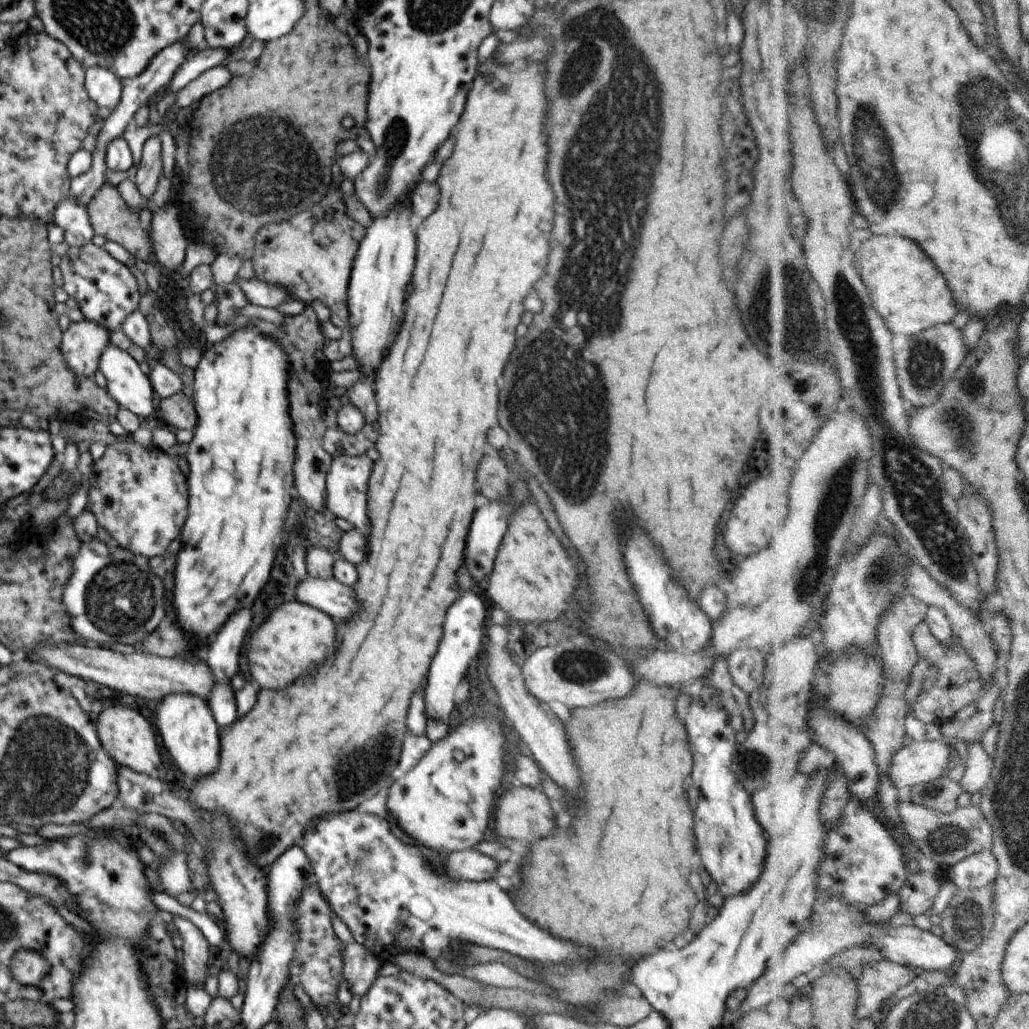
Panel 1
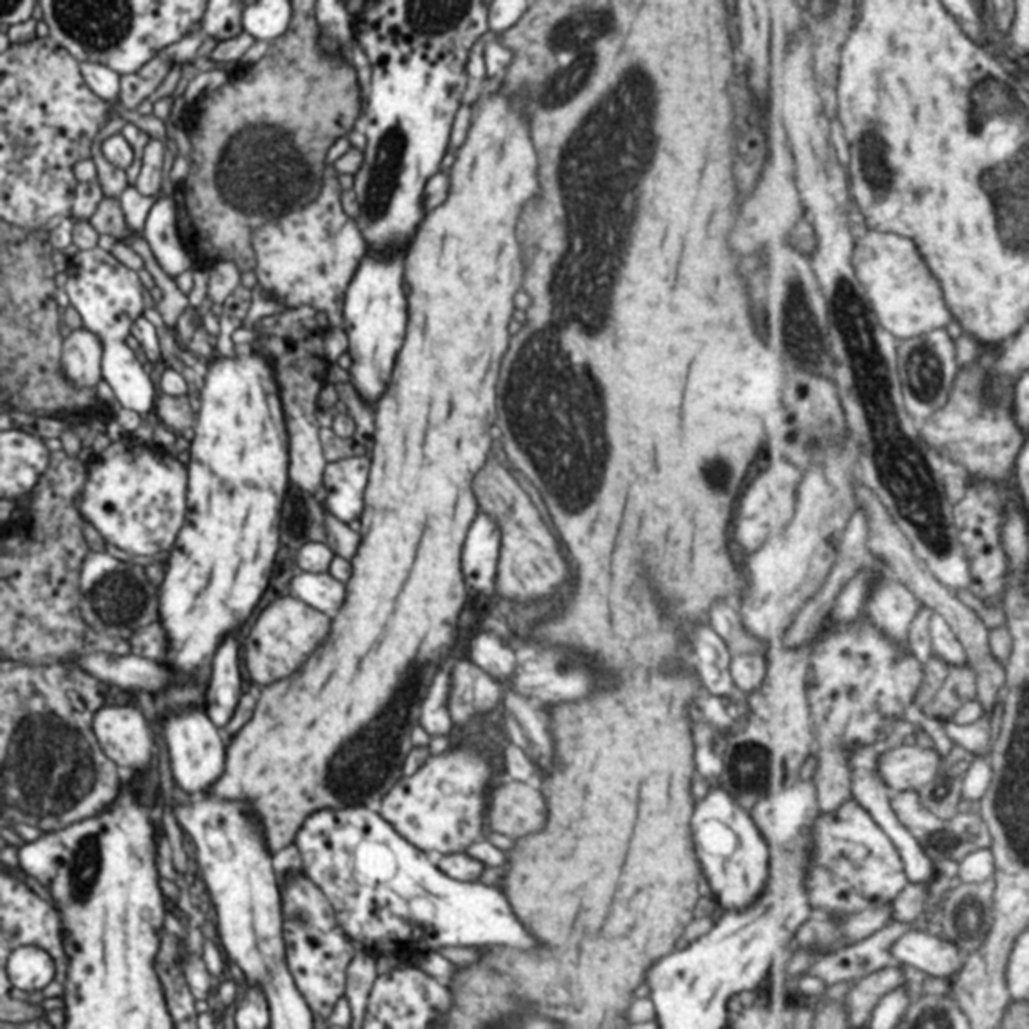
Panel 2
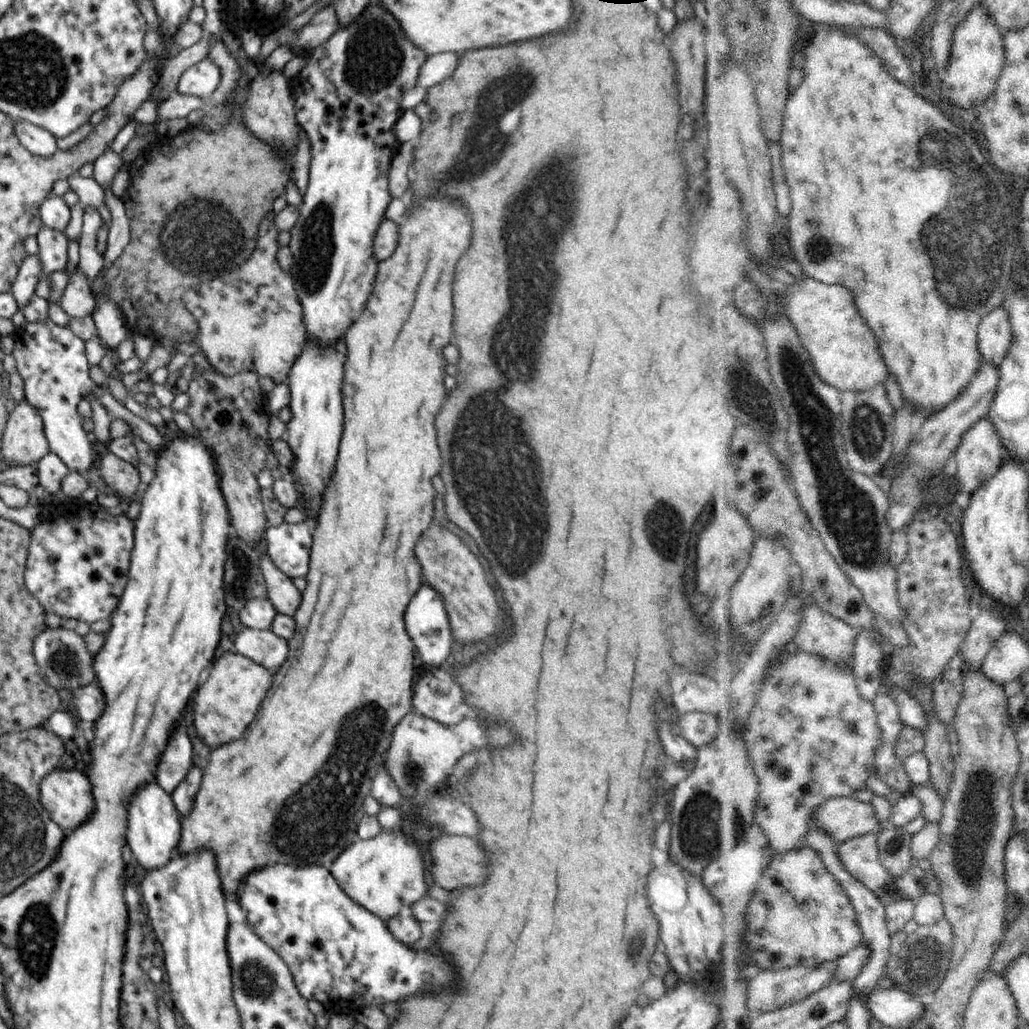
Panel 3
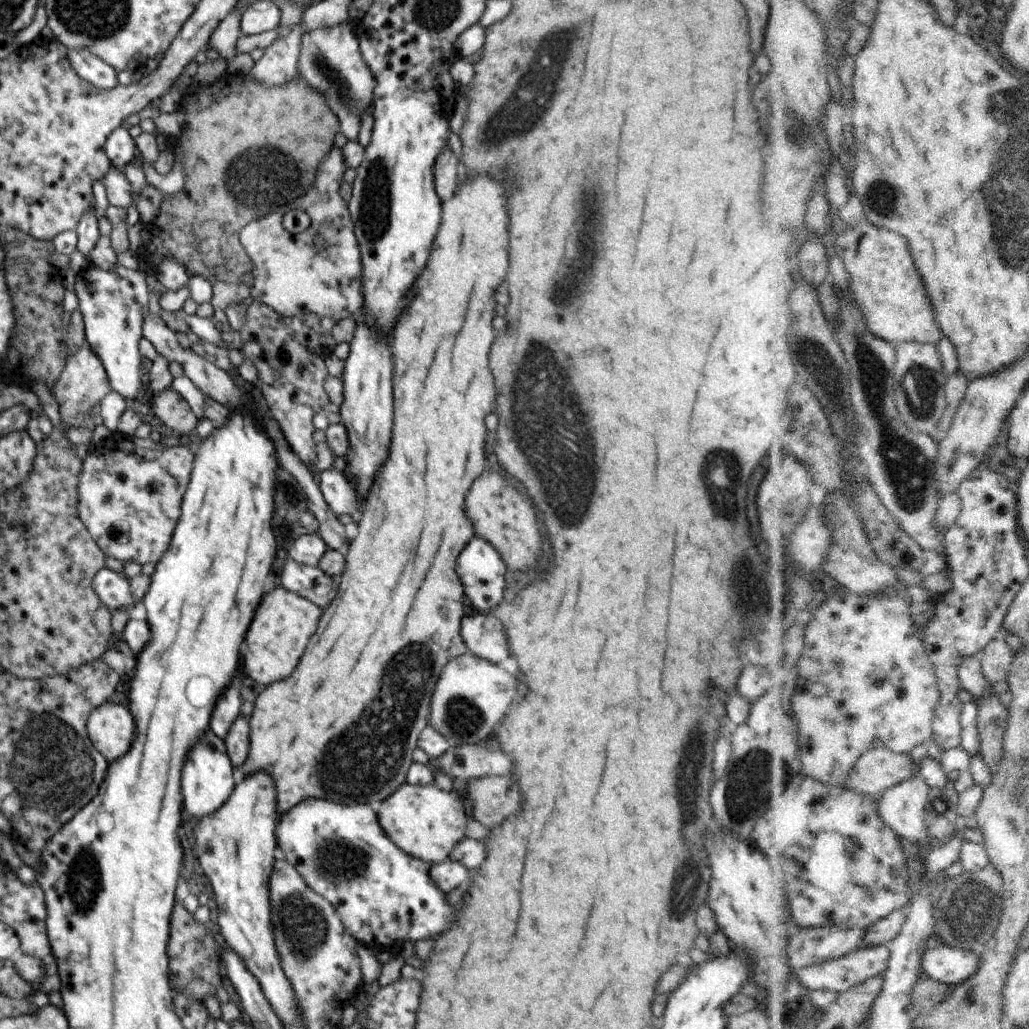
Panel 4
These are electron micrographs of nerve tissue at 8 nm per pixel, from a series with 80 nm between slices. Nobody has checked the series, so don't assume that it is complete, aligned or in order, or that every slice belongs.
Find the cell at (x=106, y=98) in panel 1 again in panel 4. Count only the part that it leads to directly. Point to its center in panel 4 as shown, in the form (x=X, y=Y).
(x=89, y=66)

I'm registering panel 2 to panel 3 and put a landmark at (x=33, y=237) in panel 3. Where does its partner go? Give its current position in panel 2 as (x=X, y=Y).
(x=93, y=172)

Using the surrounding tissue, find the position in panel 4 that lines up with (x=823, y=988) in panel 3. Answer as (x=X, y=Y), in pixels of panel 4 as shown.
(x=869, y=938)

